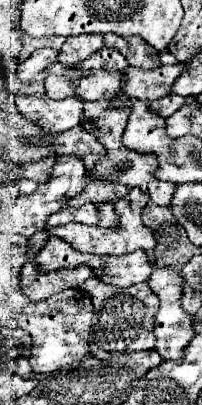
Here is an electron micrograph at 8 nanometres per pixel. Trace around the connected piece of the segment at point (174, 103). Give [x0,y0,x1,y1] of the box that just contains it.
[149,94,185,118]

